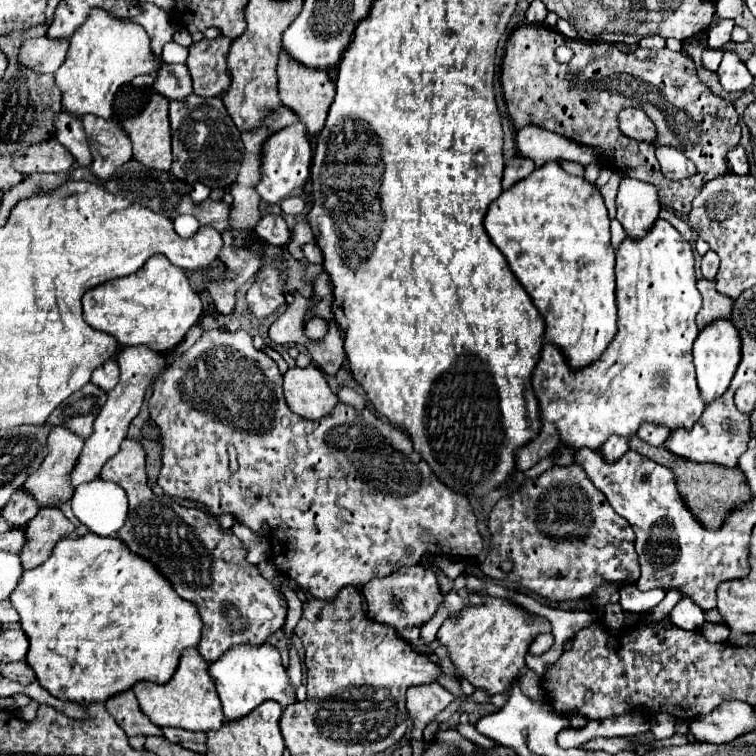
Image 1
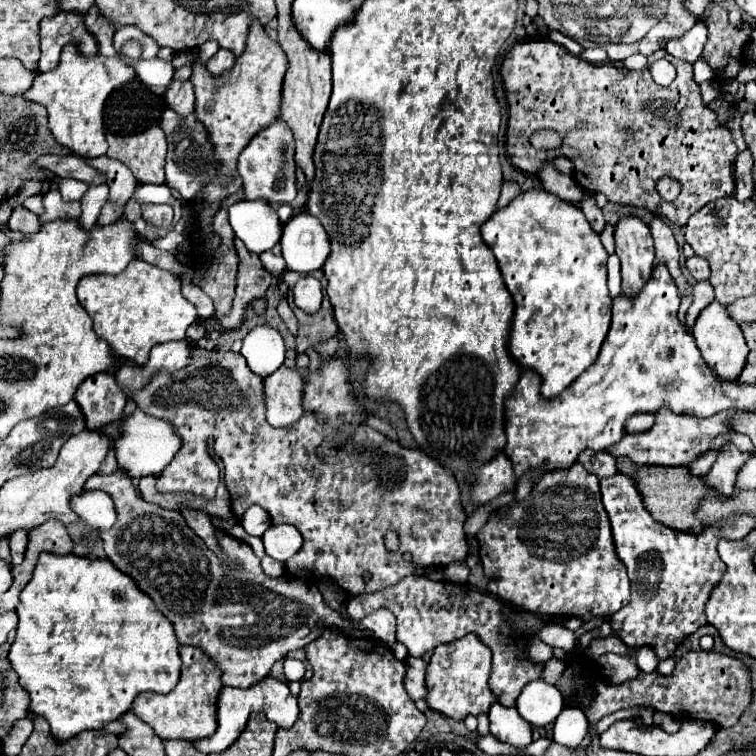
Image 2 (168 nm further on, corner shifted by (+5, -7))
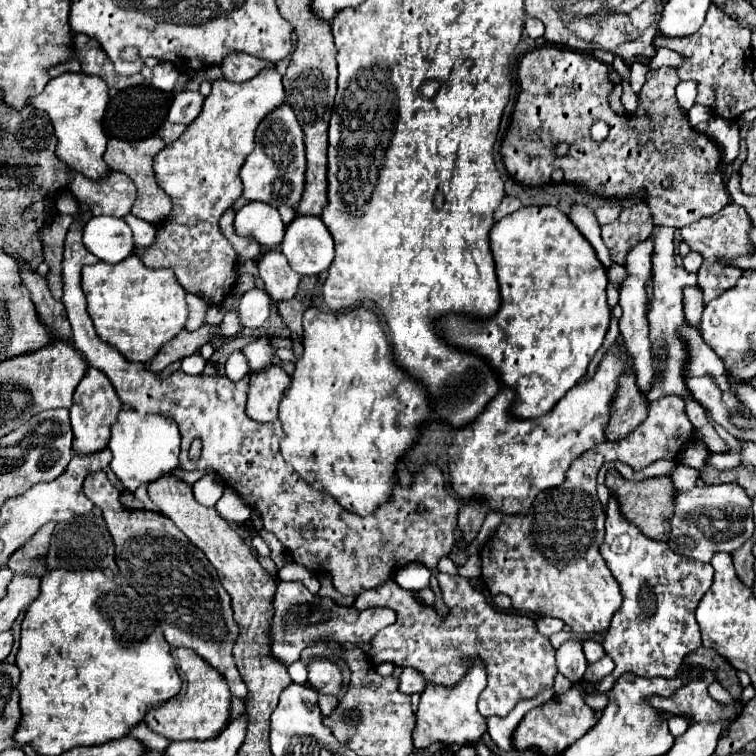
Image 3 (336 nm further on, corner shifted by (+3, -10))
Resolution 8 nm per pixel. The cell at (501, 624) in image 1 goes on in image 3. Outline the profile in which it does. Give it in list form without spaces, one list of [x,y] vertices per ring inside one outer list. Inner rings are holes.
[[[479,662],[465,674],[465,678],[453,686],[453,688],[443,688],[443,686],[431,686],[427,684],[421,702],[415,710],[415,730],[413,730],[413,746],[417,750],[429,748],[433,742],[441,746],[465,746],[465,744],[475,744],[481,740],[481,736],[487,732],[485,718],[477,710],[477,698],[481,690],[485,688],[487,676],[485,676],[485,666]]]

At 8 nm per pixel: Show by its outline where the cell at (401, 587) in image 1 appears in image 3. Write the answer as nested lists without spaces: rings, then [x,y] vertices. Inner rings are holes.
[[[439,574],[439,586],[449,606],[447,618],[439,618],[433,608],[419,604],[415,594],[403,590],[393,580],[357,596],[357,610],[389,606],[397,612],[397,622],[371,638],[371,648],[367,652],[371,664],[391,662],[401,668],[409,666],[421,672],[425,682],[449,688],[467,674],[469,662],[475,658],[487,670],[487,686],[479,696],[479,714],[485,718],[507,716],[517,702],[533,698],[545,686],[553,686],[557,674],[555,648],[527,614],[493,610],[485,596],[463,576]]]

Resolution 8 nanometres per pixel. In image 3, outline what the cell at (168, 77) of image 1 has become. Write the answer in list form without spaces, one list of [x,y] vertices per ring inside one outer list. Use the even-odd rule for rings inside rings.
[[[181,92],[175,94],[171,110],[169,110],[169,120],[179,122],[179,124],[191,124],[203,106],[203,96],[201,92]]]

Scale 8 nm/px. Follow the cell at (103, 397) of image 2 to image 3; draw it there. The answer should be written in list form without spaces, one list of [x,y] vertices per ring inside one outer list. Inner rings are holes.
[[[87,368],[87,374],[83,376],[83,380],[79,382],[75,390],[73,406],[69,408],[69,420],[71,420],[71,430],[73,430],[73,452],[75,454],[95,454],[107,448],[107,442],[111,436],[109,428],[117,420],[119,410],[121,410],[121,400],[115,394],[107,376],[97,368]]]

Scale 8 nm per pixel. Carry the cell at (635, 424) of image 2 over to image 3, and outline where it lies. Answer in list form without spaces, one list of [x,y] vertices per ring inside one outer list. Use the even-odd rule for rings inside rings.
[[[621,374],[619,386],[611,404],[609,424],[607,424],[607,442],[615,442],[635,430],[647,418],[649,402],[639,392],[633,374]]]

